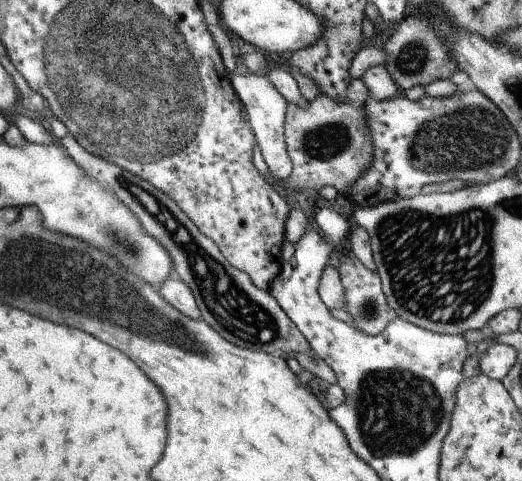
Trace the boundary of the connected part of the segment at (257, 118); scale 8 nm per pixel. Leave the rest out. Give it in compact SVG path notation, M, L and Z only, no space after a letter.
M259 71L243 76L239 73L229 73L230 83L236 97L242 104L242 110L254 136L254 142L260 150L267 165L268 172L278 179L286 179L291 174L292 164L286 153L284 143L284 120L288 102L279 94L278 90Z

